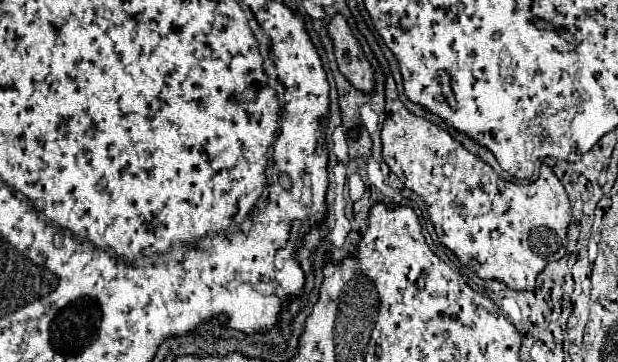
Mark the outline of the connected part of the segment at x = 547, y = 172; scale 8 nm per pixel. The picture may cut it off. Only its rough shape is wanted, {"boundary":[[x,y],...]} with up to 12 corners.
{"boundary":[[385,73],[383,161],[479,277],[533,289],[571,205],[501,179]]}

